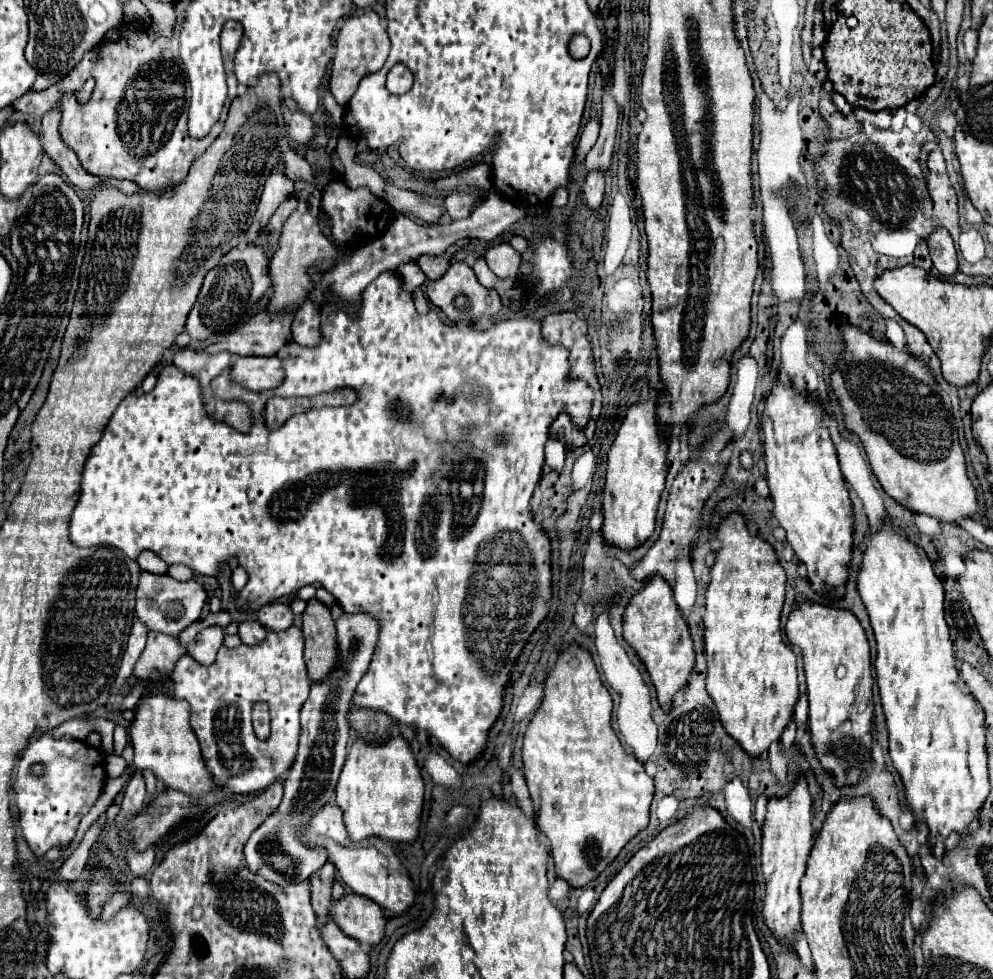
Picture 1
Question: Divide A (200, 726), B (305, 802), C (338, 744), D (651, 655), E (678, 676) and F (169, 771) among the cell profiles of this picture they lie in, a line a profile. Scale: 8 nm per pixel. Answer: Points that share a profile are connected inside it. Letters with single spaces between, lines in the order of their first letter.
A
B C
D E
F

